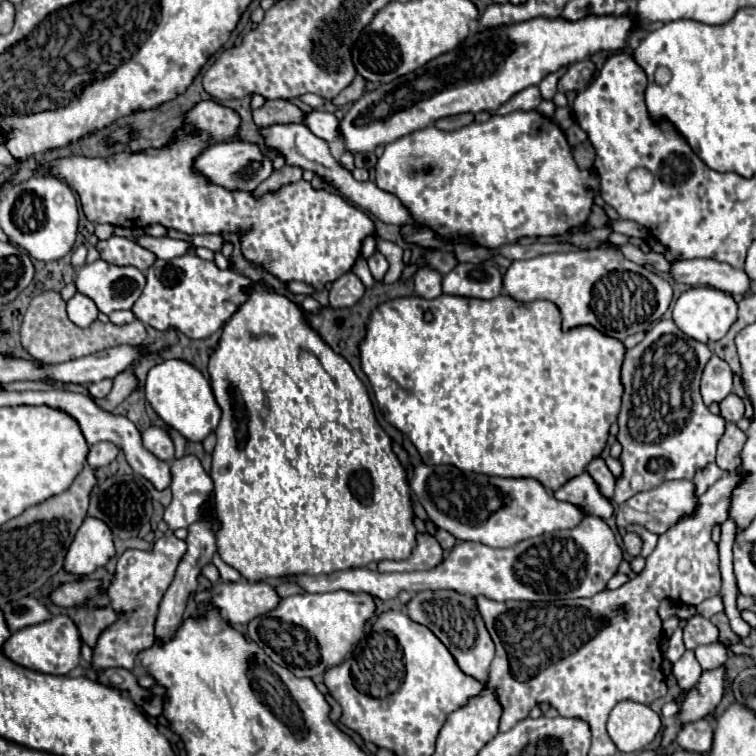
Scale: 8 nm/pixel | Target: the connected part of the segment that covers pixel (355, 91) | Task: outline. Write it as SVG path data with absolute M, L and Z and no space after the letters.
M358 75L336 99L332 99L332 103L336 105L336 107L344 107L346 103L354 103L356 99L360 99L362 97L362 91L364 91L364 85L366 85L366 81Z

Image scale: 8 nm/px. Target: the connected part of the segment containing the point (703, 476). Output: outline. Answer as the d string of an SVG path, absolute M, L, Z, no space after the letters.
M710 463L710 465L706 465L704 469L700 469L700 471L694 475L696 497L704 495L704 491L706 491L708 487L712 487L712 483L716 483L722 475L724 475L724 471L722 471L716 463Z

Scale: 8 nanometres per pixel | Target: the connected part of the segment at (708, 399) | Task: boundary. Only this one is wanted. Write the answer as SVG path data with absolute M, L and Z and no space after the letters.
M712 355L704 367L702 385L700 385L704 403L706 405L720 403L726 395L732 393L732 389L734 389L732 369L728 367L728 363L724 359L720 359L718 355Z

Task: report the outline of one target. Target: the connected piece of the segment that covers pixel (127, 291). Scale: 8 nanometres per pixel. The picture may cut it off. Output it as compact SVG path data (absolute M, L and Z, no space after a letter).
M98 259L94 263L86 263L84 267L80 267L74 283L76 283L76 289L82 295L90 297L102 313L110 315L116 309L130 309L134 305L134 301L140 297L144 285L146 285L146 279L144 279L142 271L138 271L136 267L118 267L118 265L110 265L102 259Z

